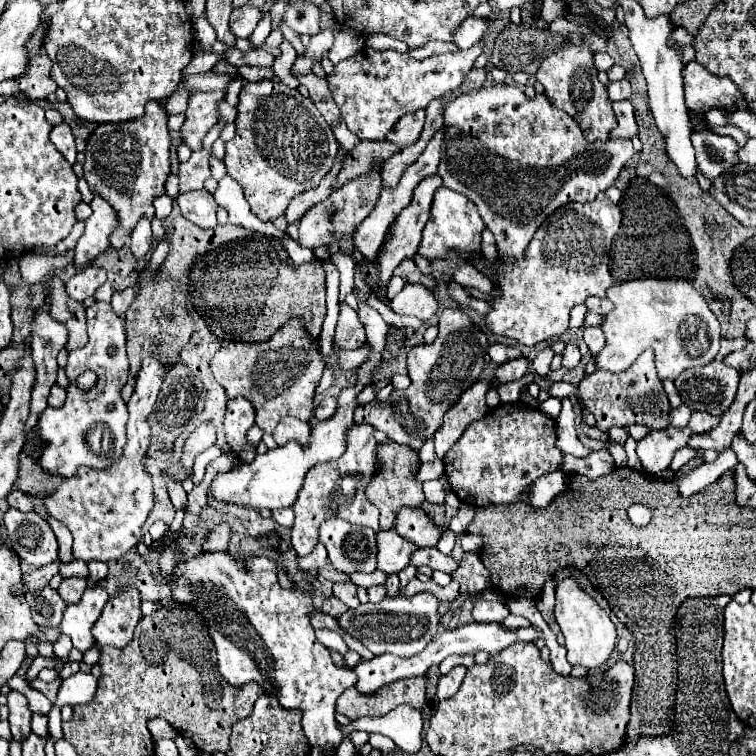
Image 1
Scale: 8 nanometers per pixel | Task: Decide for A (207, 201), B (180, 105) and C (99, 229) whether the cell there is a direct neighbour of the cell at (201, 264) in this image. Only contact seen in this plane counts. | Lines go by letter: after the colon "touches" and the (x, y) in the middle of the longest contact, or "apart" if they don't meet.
A: touches (196, 224)
B: apart
C: apart

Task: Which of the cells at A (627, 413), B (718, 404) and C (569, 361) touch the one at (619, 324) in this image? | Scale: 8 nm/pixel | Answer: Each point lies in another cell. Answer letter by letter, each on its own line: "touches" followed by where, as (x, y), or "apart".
A: touches (634, 361)
B: touches (693, 367)
C: apart

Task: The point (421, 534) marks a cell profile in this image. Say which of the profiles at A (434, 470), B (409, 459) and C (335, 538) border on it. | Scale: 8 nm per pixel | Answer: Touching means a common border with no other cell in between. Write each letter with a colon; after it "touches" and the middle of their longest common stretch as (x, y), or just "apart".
A: apart
B: touches (400, 509)
C: apart

